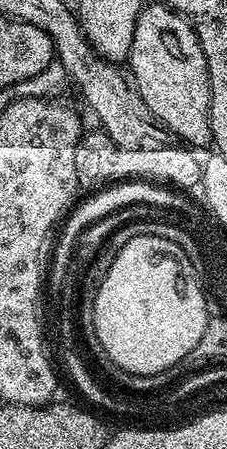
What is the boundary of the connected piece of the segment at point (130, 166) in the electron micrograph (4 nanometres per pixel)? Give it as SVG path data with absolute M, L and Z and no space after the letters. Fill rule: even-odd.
M95 130L87 131L76 146L76 174L79 189L82 190L98 190L121 181L157 182L174 190L197 189L202 182L202 160L197 151L186 146L156 150L124 150L116 146L105 132Z

